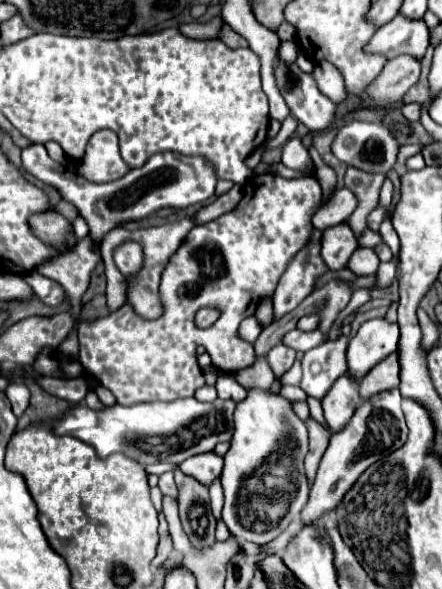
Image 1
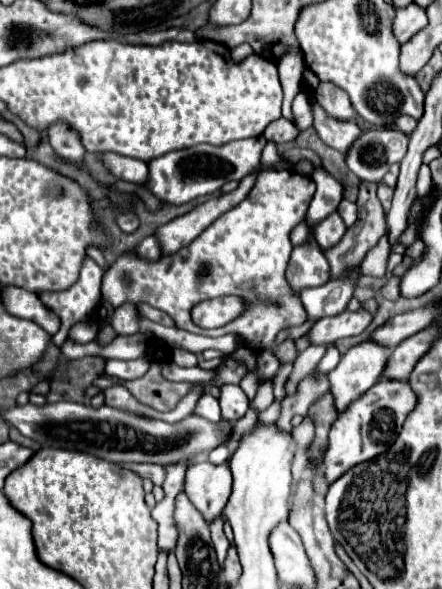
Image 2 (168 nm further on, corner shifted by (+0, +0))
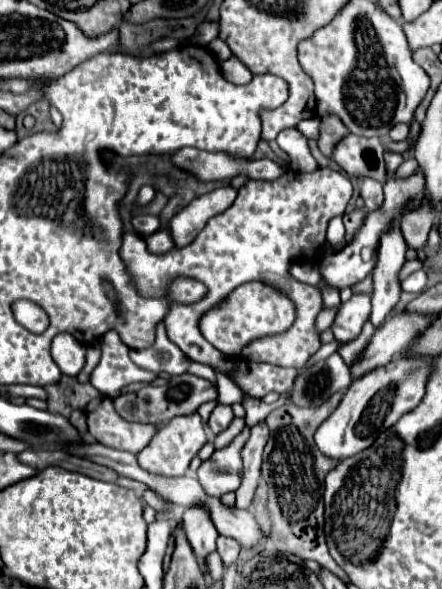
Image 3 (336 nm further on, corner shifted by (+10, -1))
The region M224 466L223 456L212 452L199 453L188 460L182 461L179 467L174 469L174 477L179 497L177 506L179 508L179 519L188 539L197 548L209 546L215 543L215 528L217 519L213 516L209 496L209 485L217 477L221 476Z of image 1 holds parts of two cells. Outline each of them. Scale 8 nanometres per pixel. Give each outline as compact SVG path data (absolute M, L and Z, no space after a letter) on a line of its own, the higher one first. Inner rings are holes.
M212 452L199 453L182 461L179 467L182 473L195 477L201 484L209 486L213 480L221 476L224 466L223 456Z
M174 469L174 477L179 497L179 519L188 539L197 548L215 543L217 519L213 516L209 496L209 486L203 485L195 477Z

